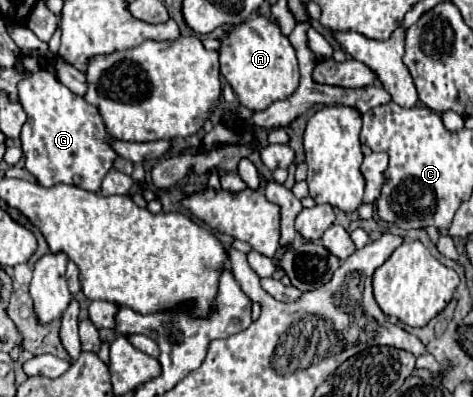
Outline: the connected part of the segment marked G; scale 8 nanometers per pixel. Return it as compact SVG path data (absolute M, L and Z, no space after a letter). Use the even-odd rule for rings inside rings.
M38 71L38 73L24 77L18 83L18 99L28 117L22 127L22 133L20 133L22 151L26 157L26 169L44 187L66 183L66 185L74 185L74 187L80 187L86 191L100 191L102 177L112 169L116 153L112 151L112 147L108 147L108 139L112 139L112 137L108 135L108 131L104 131L104 123L102 123L96 107L86 103L84 97L78 97L76 93L72 93L48 71Z

